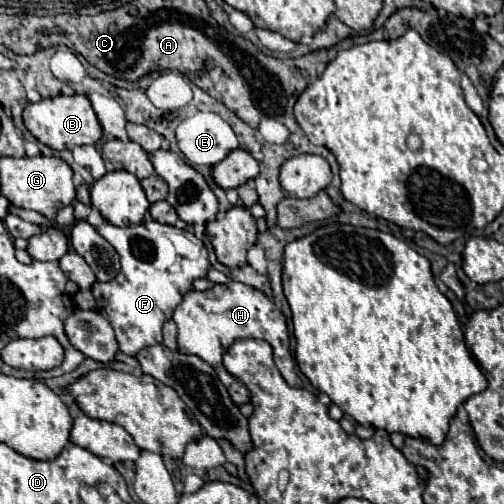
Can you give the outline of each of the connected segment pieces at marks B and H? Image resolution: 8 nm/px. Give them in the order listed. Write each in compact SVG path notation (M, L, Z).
M57 95L43 99L39 103L29 103L23 111L25 127L51 149L73 149L75 145L95 145L103 137L101 123L93 111L93 105L87 95Z
M231 281L229 285L215 285L213 289L203 291L203 293L201 291L189 291L185 295L185 299L177 305L177 309L173 313L173 321L177 323L179 351L199 355L209 365L213 365L221 383L227 387L227 391L229 391L229 395L237 407L243 403L249 403L251 393L239 379L235 379L225 369L223 355L225 355L227 347L239 339L263 339L263 341L267 341L273 347L275 365L277 365L279 373L283 375L283 379L287 379L295 387L301 387L301 379L299 379L297 369L295 369L295 359L293 359L291 349L289 349L289 331L287 331L285 315L269 297L261 295L261 291L257 291L249 285L237 283L237 281Z

